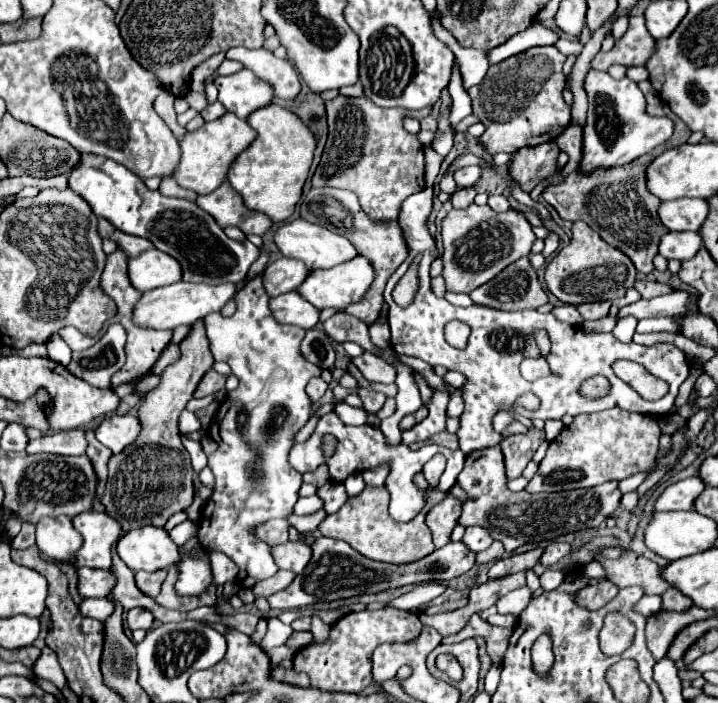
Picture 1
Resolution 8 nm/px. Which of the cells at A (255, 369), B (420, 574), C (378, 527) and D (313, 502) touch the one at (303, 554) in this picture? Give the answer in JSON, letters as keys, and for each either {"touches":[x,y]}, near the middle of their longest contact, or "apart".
{"A":{"touches":[273,558]},"B":{"touches":[308,562]},"C":"apart","D":"apart"}

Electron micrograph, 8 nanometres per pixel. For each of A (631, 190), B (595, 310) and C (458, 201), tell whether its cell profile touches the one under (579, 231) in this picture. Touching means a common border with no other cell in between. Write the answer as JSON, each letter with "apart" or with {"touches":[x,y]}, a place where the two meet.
{"A":{"touches":[609,244]},"B":{"touches":[595,301]},"C":"apart"}

